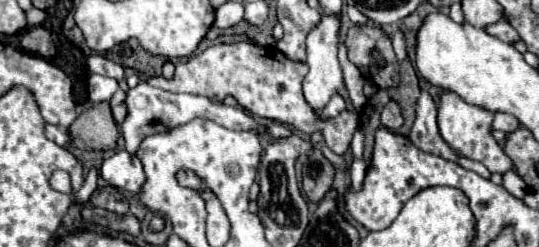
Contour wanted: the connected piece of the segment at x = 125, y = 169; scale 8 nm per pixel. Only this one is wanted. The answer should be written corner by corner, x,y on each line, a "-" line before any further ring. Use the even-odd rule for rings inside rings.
119,151
109,159
105,159
99,173
109,185
123,191
131,191
135,195
141,191
145,183
141,161
135,155
129,155
127,151

